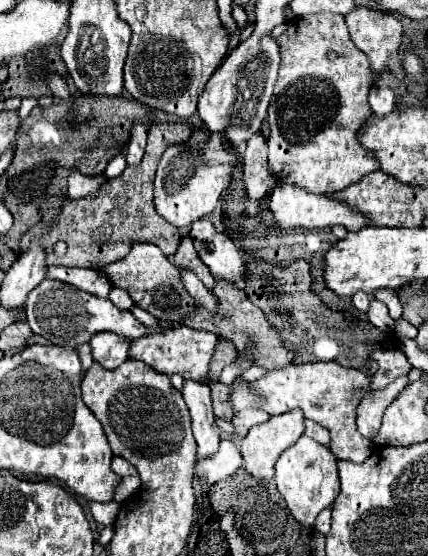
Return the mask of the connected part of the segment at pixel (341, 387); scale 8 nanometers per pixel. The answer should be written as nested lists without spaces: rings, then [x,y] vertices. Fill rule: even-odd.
[[[315,362],[315,364],[301,364],[301,366],[287,366],[281,370],[269,370],[263,378],[253,382],[253,390],[263,398],[261,410],[267,414],[283,414],[293,408],[301,408],[305,418],[317,420],[321,426],[329,428],[331,432],[331,452],[339,460],[351,462],[365,462],[371,452],[373,444],[369,438],[361,436],[355,426],[355,408],[359,400],[367,394],[363,388],[369,384],[367,374],[355,368],[343,368],[337,362]]]

